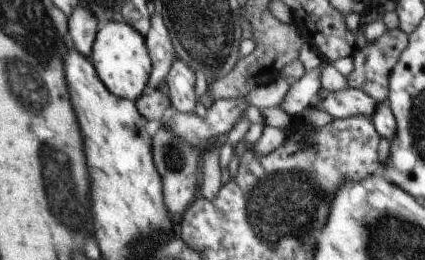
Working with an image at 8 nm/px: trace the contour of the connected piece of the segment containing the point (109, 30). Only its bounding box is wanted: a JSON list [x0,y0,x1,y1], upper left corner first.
[90,21,152,103]

